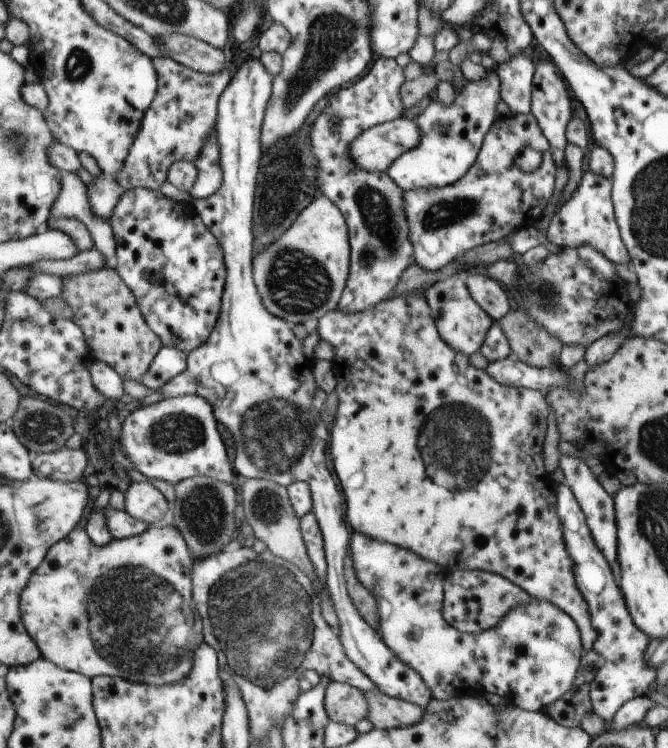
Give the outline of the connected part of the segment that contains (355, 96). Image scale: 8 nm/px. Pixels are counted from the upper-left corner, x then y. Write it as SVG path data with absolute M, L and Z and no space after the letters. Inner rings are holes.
M380 57L372 68L354 84L348 88L340 88L337 93L332 93L323 103L323 107L316 114L316 121L311 130L312 152L318 158L320 166L320 192L327 196L328 200L338 207L346 220L350 242L350 268L346 281L346 288L339 300L336 310L342 310L344 314L356 314L364 312L376 306L379 302L389 299L394 295L396 284L402 278L403 272L410 264L410 258L414 254L414 245L408 236L407 213L404 212L404 199L406 192L392 180L387 172L366 172L356 166L356 162L350 156L352 142L366 130L378 126L380 122L390 122L402 117L405 111L400 100L400 89L404 84L404 70L394 58Z

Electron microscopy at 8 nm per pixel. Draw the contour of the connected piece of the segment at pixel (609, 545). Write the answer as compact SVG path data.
M560 455L558 468L564 474L564 483L574 493L576 500L579 501L580 508L583 509L587 517L587 526L591 530L592 538L594 538L598 550L608 560L608 564L610 564L610 568L612 568L612 572L618 581L621 575L621 568L617 561L617 524L615 520L615 503L612 496L604 490L582 459Z

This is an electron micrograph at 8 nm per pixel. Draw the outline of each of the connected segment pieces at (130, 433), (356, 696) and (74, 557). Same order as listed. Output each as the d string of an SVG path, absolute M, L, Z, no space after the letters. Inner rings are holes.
M198 395L165 399L140 407L125 420L122 448L149 480L163 480L177 485L182 480L206 476L226 484L236 484L234 470L226 458L226 448L218 434L212 405Z
M331 681L326 684L326 709L330 722L355 726L367 718L367 697L359 688Z
M160 524L151 525L150 530L140 536L127 539L114 539L106 546L98 546L90 537L86 525L82 525L67 538L61 540L55 547L51 548L48 558L32 576L28 588L24 590L22 597L25 624L28 627L32 638L39 644L43 656L59 664L62 668L71 669L74 672L82 673L96 679L102 675L122 677L132 682L145 682L154 686L164 684L180 684L192 676L192 656L200 644L204 643L203 617L200 616L198 605L195 603L195 596L192 592L194 586L194 557L192 556L191 545L186 537L176 526L164 526Z

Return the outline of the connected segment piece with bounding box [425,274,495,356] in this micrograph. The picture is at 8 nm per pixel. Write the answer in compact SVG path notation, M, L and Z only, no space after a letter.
M460 274L440 279L426 291L426 300L431 308L431 315L442 337L456 352L470 356L478 352L487 339L495 321L488 316L485 309L480 308L471 296L466 281Z

